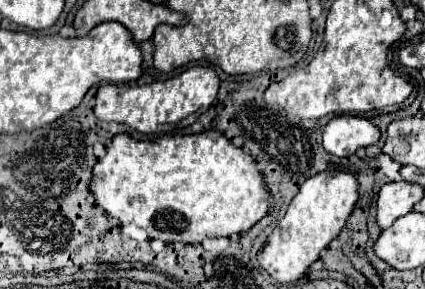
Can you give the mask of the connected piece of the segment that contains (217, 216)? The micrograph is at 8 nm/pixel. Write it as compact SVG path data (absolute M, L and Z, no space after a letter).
M217 130L189 136L161 136L155 140L133 140L129 134L117 134L109 144L107 154L93 166L89 190L95 204L101 206L105 214L117 218L121 226L137 224L147 230L151 240L159 238L165 244L199 244L203 238L247 232L269 212L271 202L253 158L235 148Z

